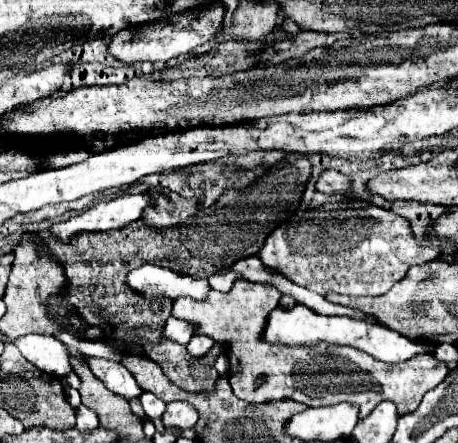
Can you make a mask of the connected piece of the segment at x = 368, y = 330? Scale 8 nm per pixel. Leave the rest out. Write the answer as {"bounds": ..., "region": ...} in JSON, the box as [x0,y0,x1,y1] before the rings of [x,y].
{"bounds":[263,303,431,363],"region":[[[297,303],[289,311],[283,311],[283,309],[273,311],[273,315],[269,317],[269,323],[265,327],[263,339],[269,343],[285,343],[285,345],[315,345],[319,341],[341,343],[341,345],[357,347],[357,349],[373,355],[375,359],[381,359],[387,363],[399,363],[399,361],[407,361],[419,353],[431,353],[431,347],[427,343],[417,343],[417,341],[405,339],[397,331],[391,331],[383,325],[345,317],[345,315],[331,315],[331,317],[319,315],[301,303]]]}

